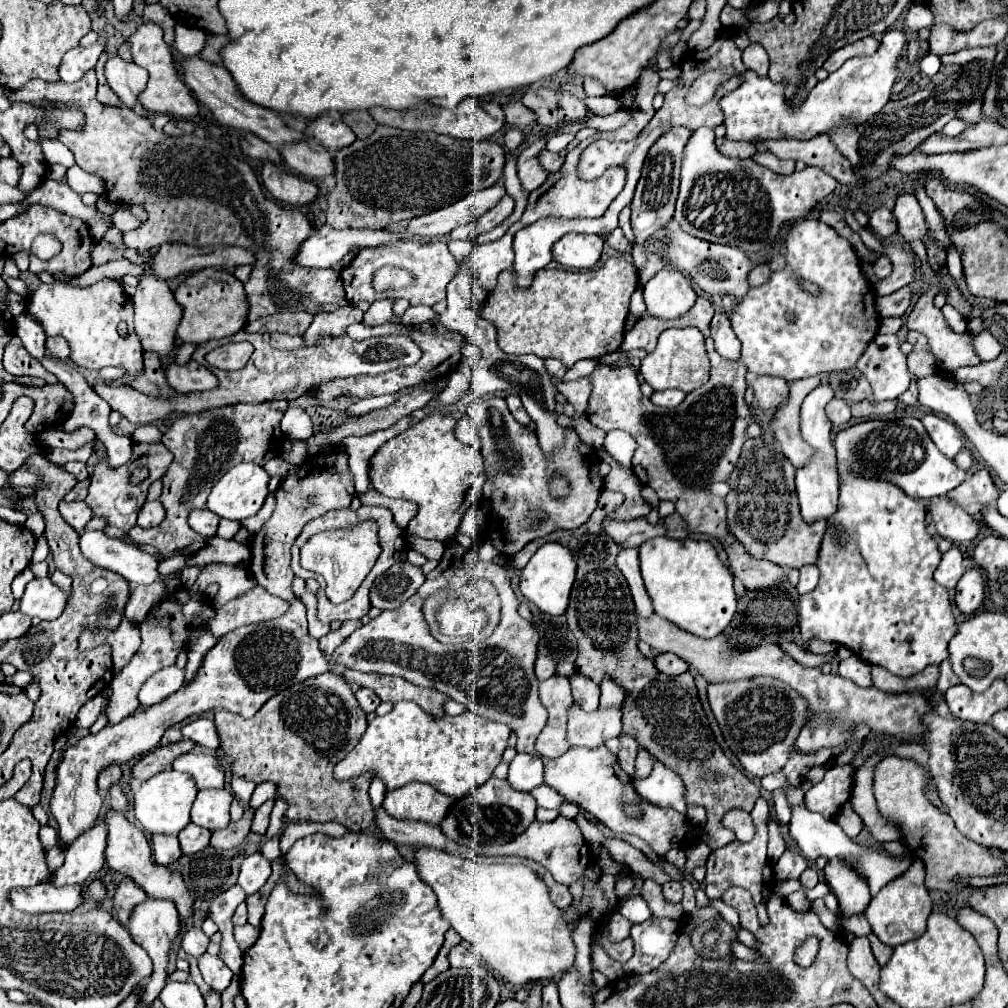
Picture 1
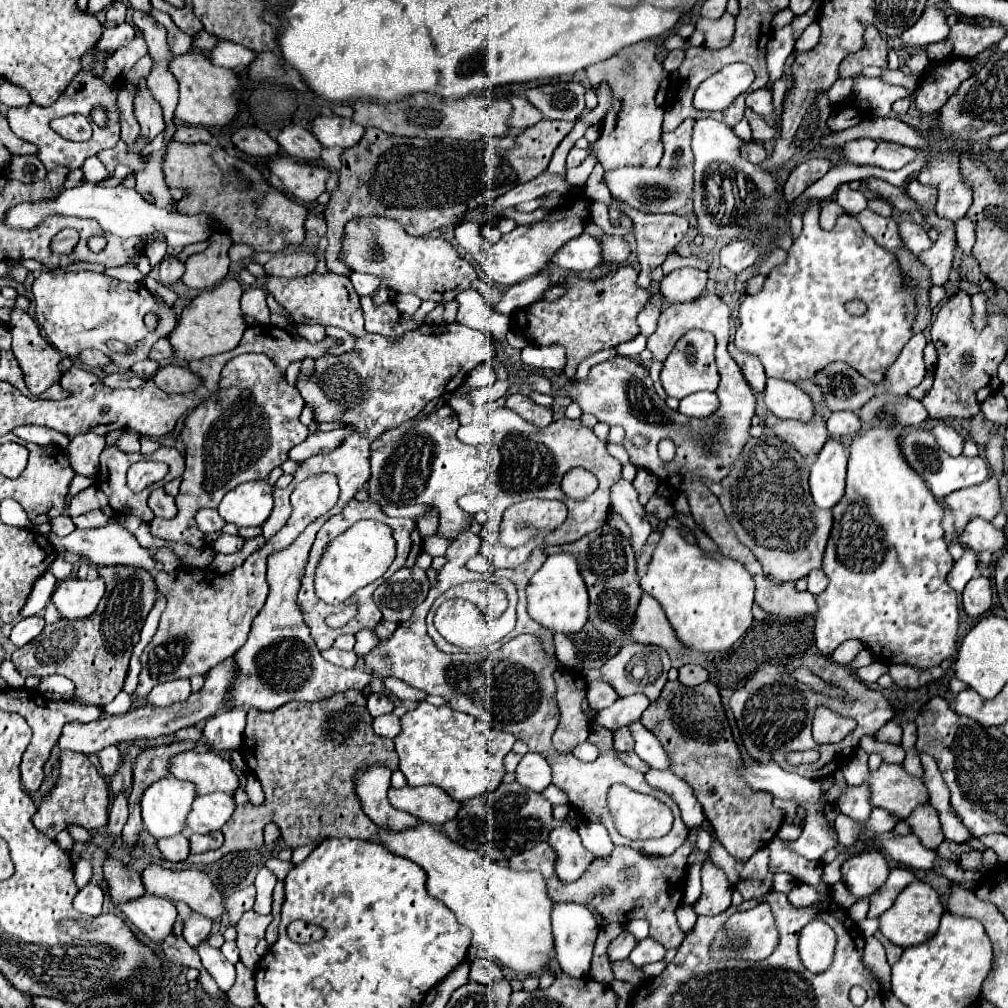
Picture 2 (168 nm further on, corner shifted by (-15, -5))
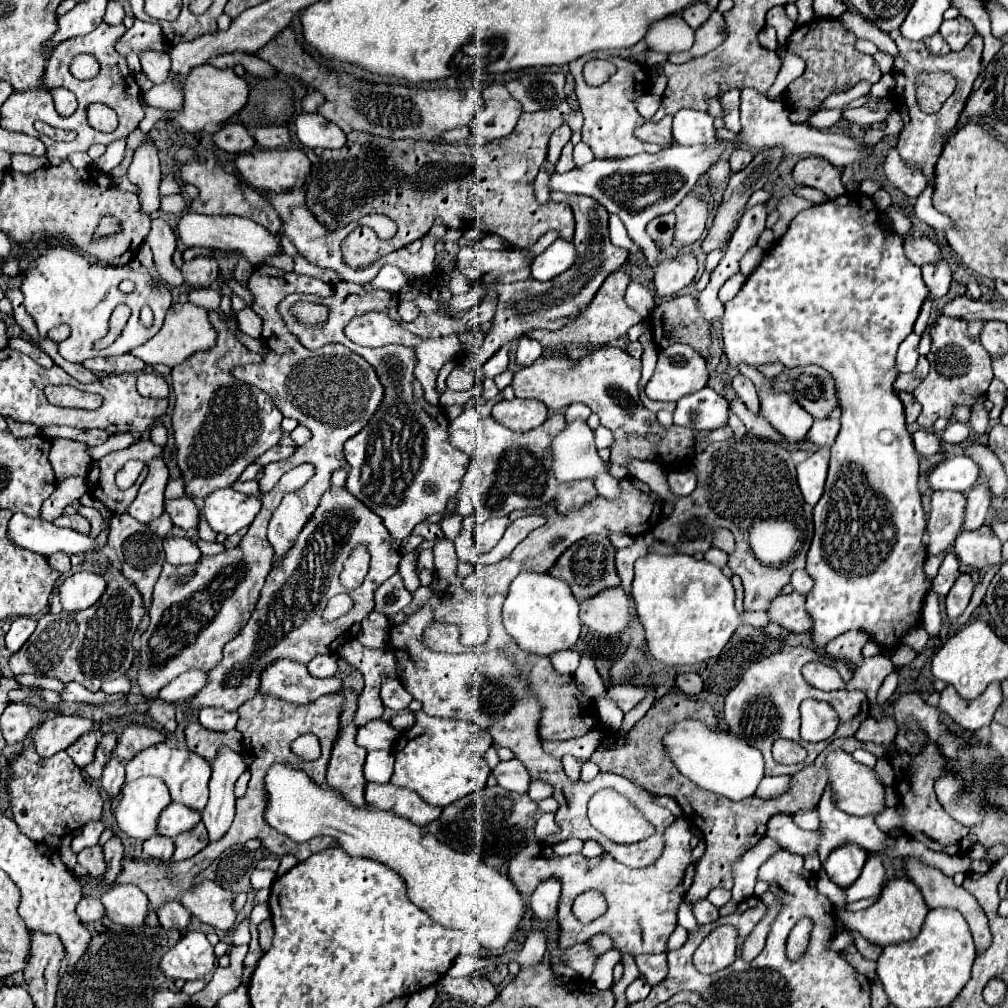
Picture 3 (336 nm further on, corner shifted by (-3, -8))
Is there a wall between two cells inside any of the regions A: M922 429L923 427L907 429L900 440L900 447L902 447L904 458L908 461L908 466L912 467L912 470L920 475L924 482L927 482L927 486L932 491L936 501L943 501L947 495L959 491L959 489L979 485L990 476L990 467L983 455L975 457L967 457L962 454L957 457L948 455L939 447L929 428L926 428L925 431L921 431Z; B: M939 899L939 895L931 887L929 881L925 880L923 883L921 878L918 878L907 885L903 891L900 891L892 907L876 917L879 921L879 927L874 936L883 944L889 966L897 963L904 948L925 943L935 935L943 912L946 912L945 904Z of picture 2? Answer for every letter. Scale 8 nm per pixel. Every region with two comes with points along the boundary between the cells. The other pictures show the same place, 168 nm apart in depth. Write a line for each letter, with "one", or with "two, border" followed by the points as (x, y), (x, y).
A: one
B: two, border (878, 931), (889, 941), (903, 948)

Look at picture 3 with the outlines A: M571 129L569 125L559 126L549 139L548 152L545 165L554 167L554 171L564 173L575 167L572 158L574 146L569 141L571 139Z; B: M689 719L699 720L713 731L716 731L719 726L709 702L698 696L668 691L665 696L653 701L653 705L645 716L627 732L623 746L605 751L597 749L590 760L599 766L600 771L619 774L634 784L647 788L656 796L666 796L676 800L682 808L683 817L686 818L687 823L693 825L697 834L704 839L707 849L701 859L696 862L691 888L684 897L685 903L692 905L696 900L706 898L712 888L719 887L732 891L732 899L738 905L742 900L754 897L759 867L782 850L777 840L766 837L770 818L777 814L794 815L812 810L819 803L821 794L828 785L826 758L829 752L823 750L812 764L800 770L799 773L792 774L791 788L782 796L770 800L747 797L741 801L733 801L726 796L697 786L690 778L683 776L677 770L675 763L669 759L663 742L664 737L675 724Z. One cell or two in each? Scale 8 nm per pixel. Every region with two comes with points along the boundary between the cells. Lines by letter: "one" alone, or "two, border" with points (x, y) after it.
A: two, border (570, 141), (560, 151), (554, 167)
B: two, border (765, 837), (749, 848), (731, 866), (732, 890)

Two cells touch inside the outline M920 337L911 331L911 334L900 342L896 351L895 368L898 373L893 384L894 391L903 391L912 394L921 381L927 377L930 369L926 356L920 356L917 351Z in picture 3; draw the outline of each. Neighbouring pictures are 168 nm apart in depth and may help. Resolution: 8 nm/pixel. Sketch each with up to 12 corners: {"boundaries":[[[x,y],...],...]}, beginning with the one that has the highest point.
{"boundaries":[[[911,334],[896,351],[898,375],[910,374],[917,366],[920,337]],[[919,356],[910,374],[895,379],[894,391],[912,394],[927,377],[930,365],[926,356]]]}

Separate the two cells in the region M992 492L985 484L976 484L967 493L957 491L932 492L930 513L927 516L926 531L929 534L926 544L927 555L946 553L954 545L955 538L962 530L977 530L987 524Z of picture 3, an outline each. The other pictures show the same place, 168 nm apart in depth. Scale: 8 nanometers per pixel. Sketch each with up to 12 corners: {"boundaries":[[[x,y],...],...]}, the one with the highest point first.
{"boundaries":[[[985,484],[967,491],[962,530],[987,524],[992,492]],[[932,492],[927,555],[946,553],[966,518],[967,493]]]}

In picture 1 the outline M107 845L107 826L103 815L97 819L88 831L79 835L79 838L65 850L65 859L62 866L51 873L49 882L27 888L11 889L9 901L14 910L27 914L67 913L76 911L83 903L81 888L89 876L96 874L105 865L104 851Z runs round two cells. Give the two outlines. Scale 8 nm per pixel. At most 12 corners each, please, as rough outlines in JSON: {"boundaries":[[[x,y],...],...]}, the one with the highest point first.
{"boundaries":[[[103,815],[65,850],[55,887],[85,884],[105,865]],[[49,882],[11,889],[14,910],[67,913],[83,903],[82,885]]]}

